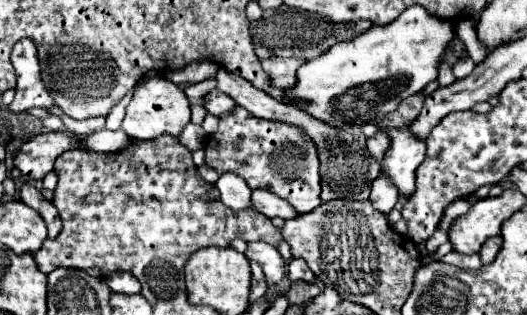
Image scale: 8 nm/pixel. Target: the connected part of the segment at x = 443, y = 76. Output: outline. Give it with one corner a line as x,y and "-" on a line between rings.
442,62
440,64
440,70
438,70
438,84
440,86
450,86
456,78
454,78
454,74
452,74
452,68
450,68
450,64
446,64
446,62

